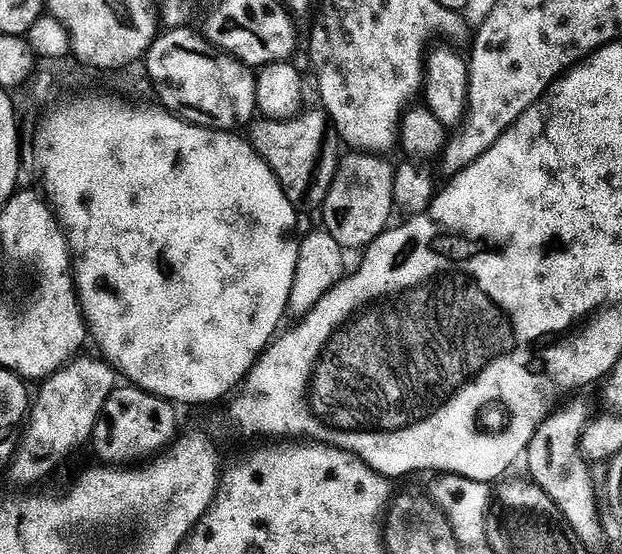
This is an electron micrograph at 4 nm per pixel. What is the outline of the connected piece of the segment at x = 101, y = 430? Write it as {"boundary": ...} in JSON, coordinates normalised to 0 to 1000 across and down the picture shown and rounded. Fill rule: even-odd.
{"boundary":[[[215,697],[186,699],[183,711],[169,726],[153,771],[150,803],[166,829],[161,832],[172,841],[217,841],[222,830],[236,834],[267,818],[291,780],[281,742],[285,736],[277,724],[262,722],[243,708]]]}

